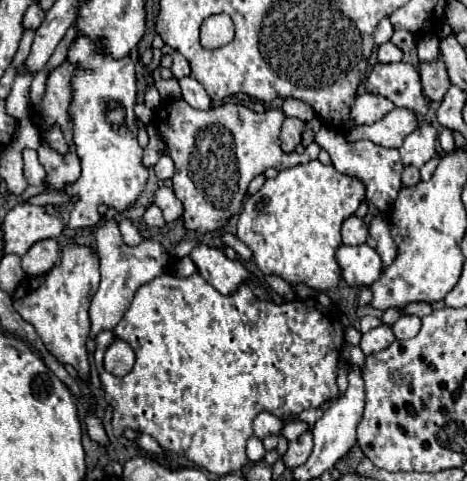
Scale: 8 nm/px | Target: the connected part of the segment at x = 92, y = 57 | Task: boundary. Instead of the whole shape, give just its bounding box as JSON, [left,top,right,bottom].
[65,37,149,229]

